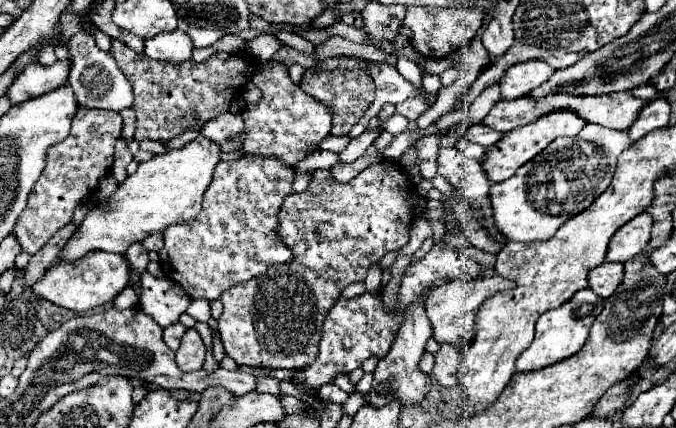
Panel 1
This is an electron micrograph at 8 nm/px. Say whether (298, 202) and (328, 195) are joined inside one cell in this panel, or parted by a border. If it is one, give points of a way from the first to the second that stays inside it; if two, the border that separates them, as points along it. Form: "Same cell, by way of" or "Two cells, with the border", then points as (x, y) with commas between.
Same cell, by way of (306, 198)

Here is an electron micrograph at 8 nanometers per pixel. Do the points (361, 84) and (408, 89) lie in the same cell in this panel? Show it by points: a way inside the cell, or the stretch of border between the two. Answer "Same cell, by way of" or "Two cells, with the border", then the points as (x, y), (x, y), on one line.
Two cells, with the border (348, 135), (352, 127), (360, 122), (364, 113), (373, 105), (375, 99), (376, 86), (368, 66)

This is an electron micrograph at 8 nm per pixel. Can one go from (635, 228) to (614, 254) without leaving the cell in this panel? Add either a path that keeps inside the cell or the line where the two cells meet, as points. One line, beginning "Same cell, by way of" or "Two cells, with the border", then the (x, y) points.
Same cell, by way of (628, 245)

